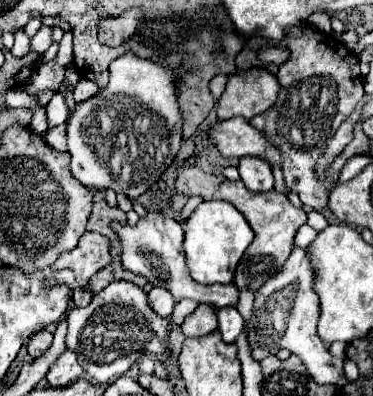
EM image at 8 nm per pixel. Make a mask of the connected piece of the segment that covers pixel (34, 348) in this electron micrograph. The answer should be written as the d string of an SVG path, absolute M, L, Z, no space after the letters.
M42 330L42 332L38 332L38 334L34 334L30 338L30 342L28 342L28 354L32 358L38 358L38 356L42 356L50 348L50 344L52 344L52 332Z

